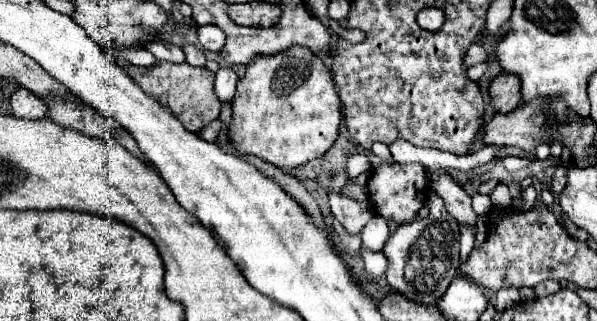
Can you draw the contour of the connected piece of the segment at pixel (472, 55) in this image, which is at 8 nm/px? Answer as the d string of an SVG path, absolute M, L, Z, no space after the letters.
M470 46L466 56L464 56L464 64L466 64L466 68L470 68L478 62L486 62L488 56L490 56L490 52L488 52L486 46Z

